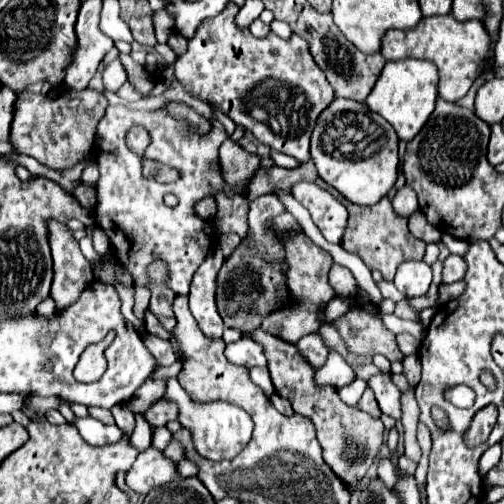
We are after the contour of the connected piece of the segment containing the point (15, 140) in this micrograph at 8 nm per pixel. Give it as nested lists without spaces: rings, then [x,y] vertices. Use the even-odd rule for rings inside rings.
[[[84,88],[78,92],[70,90],[58,98],[50,98],[48,94],[22,92],[18,94],[14,110],[10,142],[14,144],[16,152],[32,156],[48,168],[72,168],[92,150],[96,124],[104,116],[106,106],[108,100],[104,98],[104,94],[92,88]]]

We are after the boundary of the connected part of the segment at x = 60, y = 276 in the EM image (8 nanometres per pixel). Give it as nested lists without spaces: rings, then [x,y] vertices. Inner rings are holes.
[[[52,220],[48,228],[48,242],[54,258],[54,282],[50,296],[56,300],[56,308],[62,310],[76,302],[82,290],[94,282],[94,272],[90,262],[82,256],[78,242],[74,240],[68,226]]]

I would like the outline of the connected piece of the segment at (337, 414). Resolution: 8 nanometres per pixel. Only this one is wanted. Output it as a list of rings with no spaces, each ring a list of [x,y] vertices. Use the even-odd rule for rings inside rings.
[[[256,328],[254,332],[250,332],[250,336],[264,346],[264,352],[268,358],[268,370],[270,370],[276,394],[290,400],[294,412],[300,416],[306,416],[314,424],[318,442],[322,446],[324,462],[332,468],[332,472],[338,478],[344,480],[348,492],[352,492],[356,482],[366,476],[368,468],[380,456],[380,446],[384,442],[384,424],[378,418],[372,418],[370,414],[358,408],[346,406],[332,386],[318,386],[314,382],[316,368],[304,360],[304,356],[296,350],[294,344],[284,342],[282,338],[262,328]]]

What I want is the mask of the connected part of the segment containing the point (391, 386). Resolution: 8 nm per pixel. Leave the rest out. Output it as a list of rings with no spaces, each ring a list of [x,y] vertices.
[[[378,372],[378,374],[370,376],[368,386],[376,394],[376,400],[378,400],[382,414],[388,414],[392,418],[400,418],[400,396],[402,394],[396,388],[396,384],[390,380],[390,374]]]

